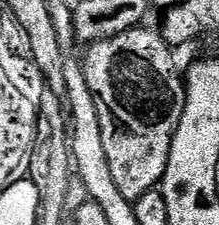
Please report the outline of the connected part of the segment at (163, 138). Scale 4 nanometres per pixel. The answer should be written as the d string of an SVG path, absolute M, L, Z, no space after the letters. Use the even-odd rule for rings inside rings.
M144 29L126 30L110 39L90 44L82 62L88 88L92 88L96 100L96 112L100 112L100 133L104 139L104 153L108 156L108 168L116 179L116 188L120 188L129 202L134 202L161 183L174 133L178 131L186 107L186 87L183 75L178 75L178 66L174 63L175 51L157 29Z

